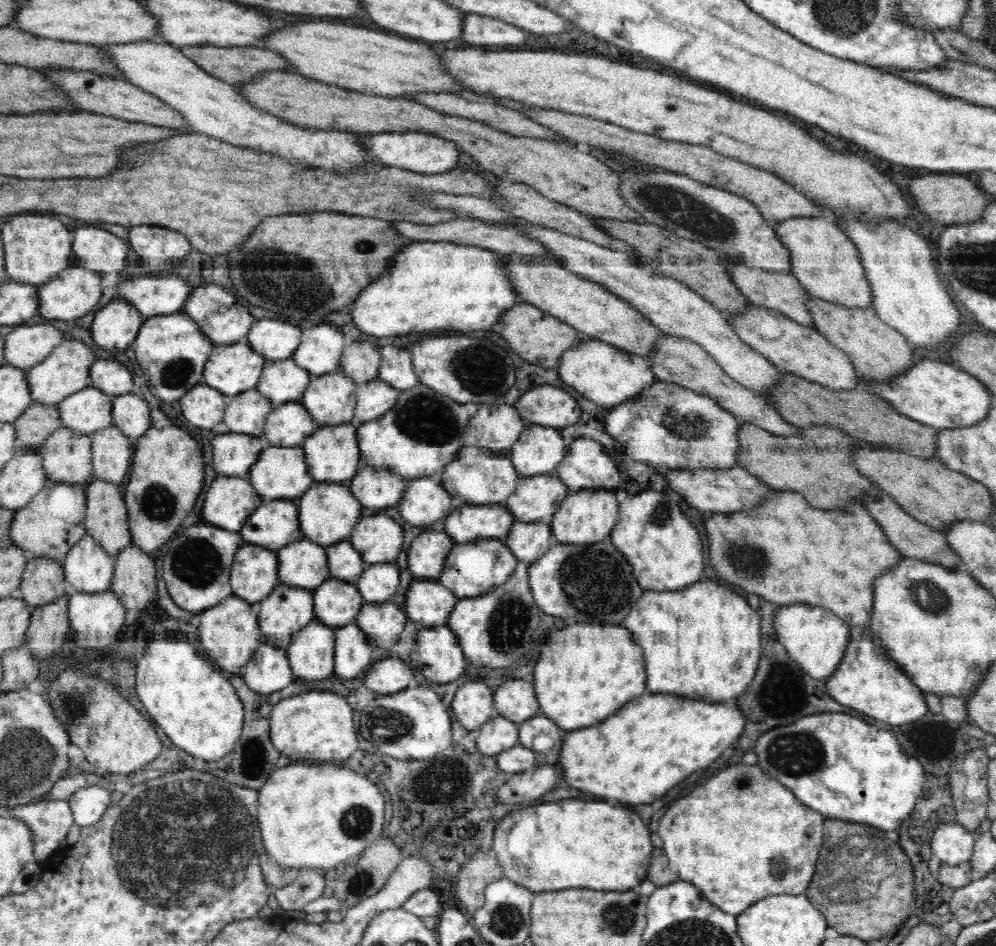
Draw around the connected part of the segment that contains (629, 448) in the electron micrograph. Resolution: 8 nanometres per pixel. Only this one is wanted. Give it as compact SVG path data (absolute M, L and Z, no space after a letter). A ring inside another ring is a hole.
M655 380L636 398L610 407L605 430L620 442L628 456L668 470L726 470L738 465L740 420L713 398L674 383Z

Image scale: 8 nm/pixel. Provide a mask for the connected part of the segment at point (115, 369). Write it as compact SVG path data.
M114 358L98 359L92 364L90 384L113 397L130 393L134 386L128 368Z

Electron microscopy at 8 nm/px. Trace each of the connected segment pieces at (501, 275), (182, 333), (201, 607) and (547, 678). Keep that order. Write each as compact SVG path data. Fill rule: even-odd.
M416 241L394 260L390 272L366 288L351 311L352 323L372 336L428 330L490 330L500 316L522 302L509 280L504 255L449 242Z
M182 312L150 317L143 321L136 337L131 345L136 353L136 361L143 370L150 391L162 402L178 401L193 386L203 381L203 370L213 343L194 319Z
M195 523L181 529L169 540L169 550L163 564L163 577L174 603L180 608L201 614L232 595L230 567L242 544L240 532L230 532L208 524Z
M574 624L554 632L546 640L534 668L533 682L540 712L552 718L560 728L576 730L592 726L644 694L644 654L632 640L632 634L622 626Z

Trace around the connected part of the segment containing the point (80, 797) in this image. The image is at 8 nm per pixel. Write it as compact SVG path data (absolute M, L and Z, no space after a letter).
M103 786L79 788L69 799L74 821L80 827L98 823L106 809L111 807L111 794Z

